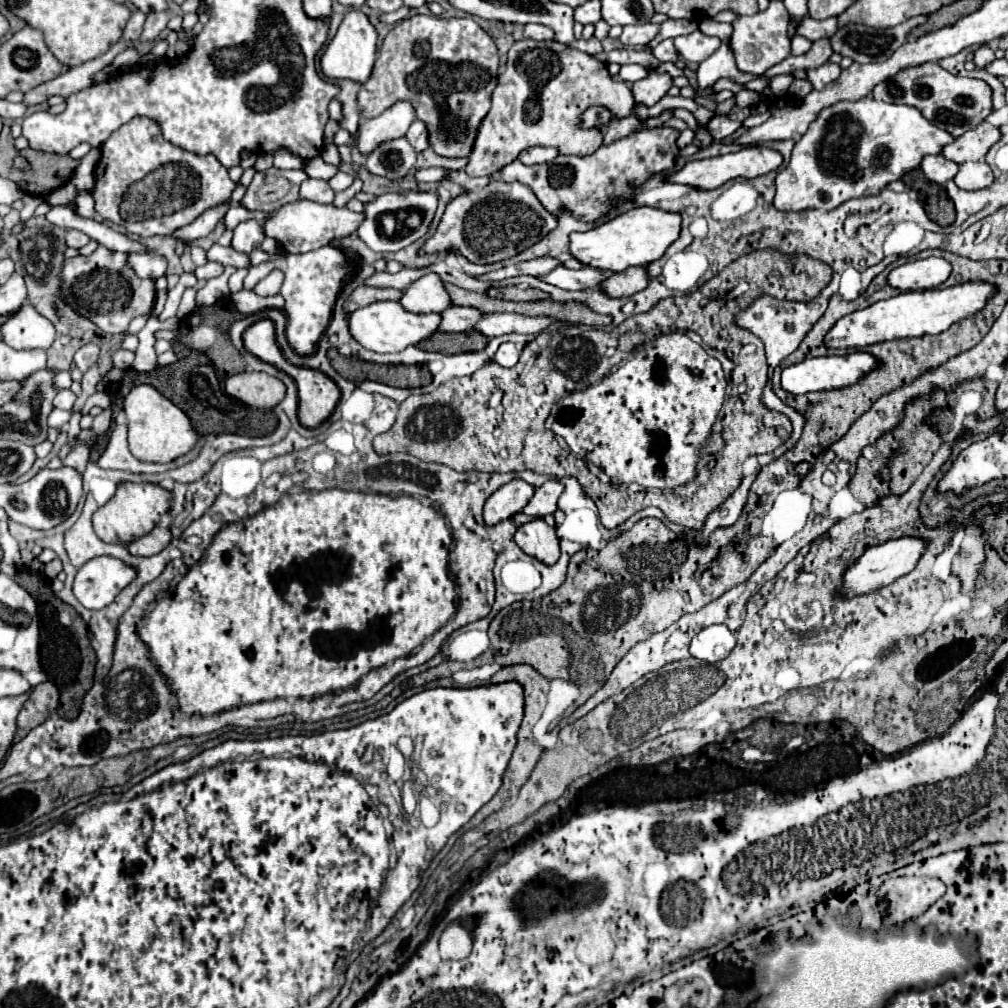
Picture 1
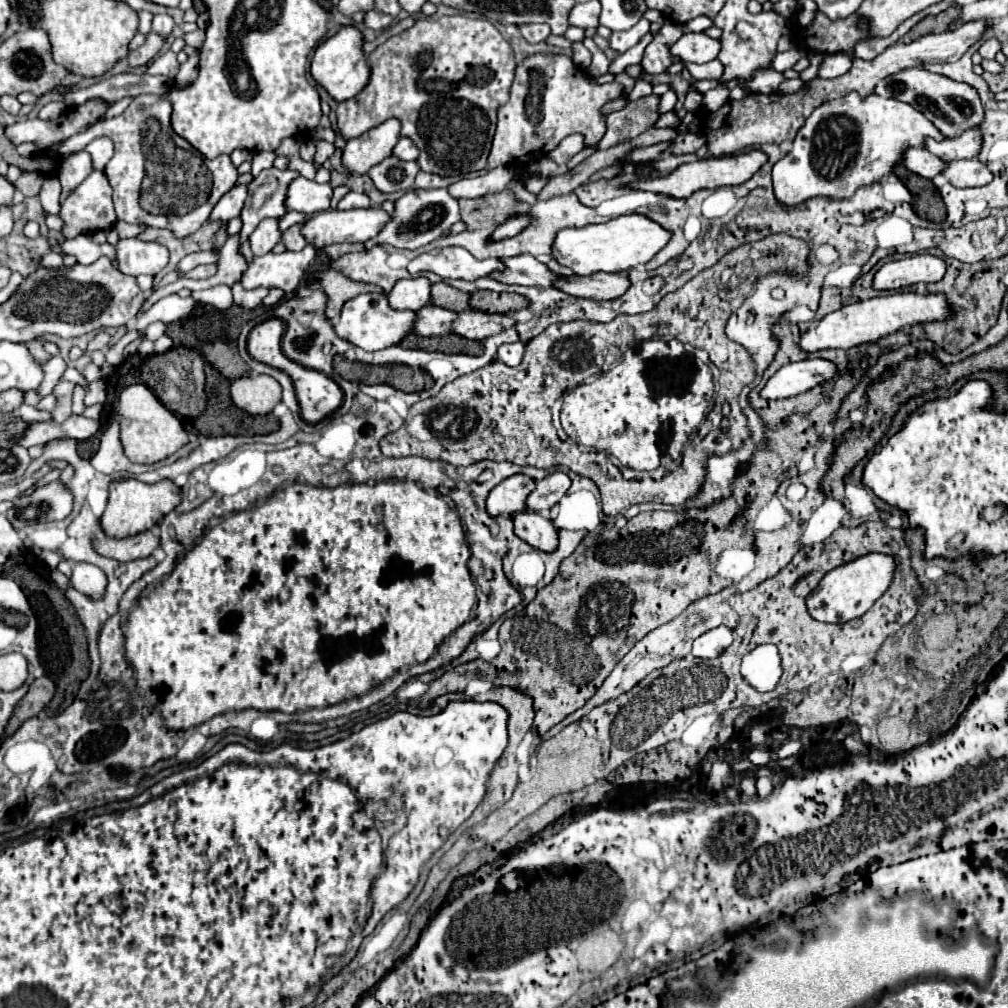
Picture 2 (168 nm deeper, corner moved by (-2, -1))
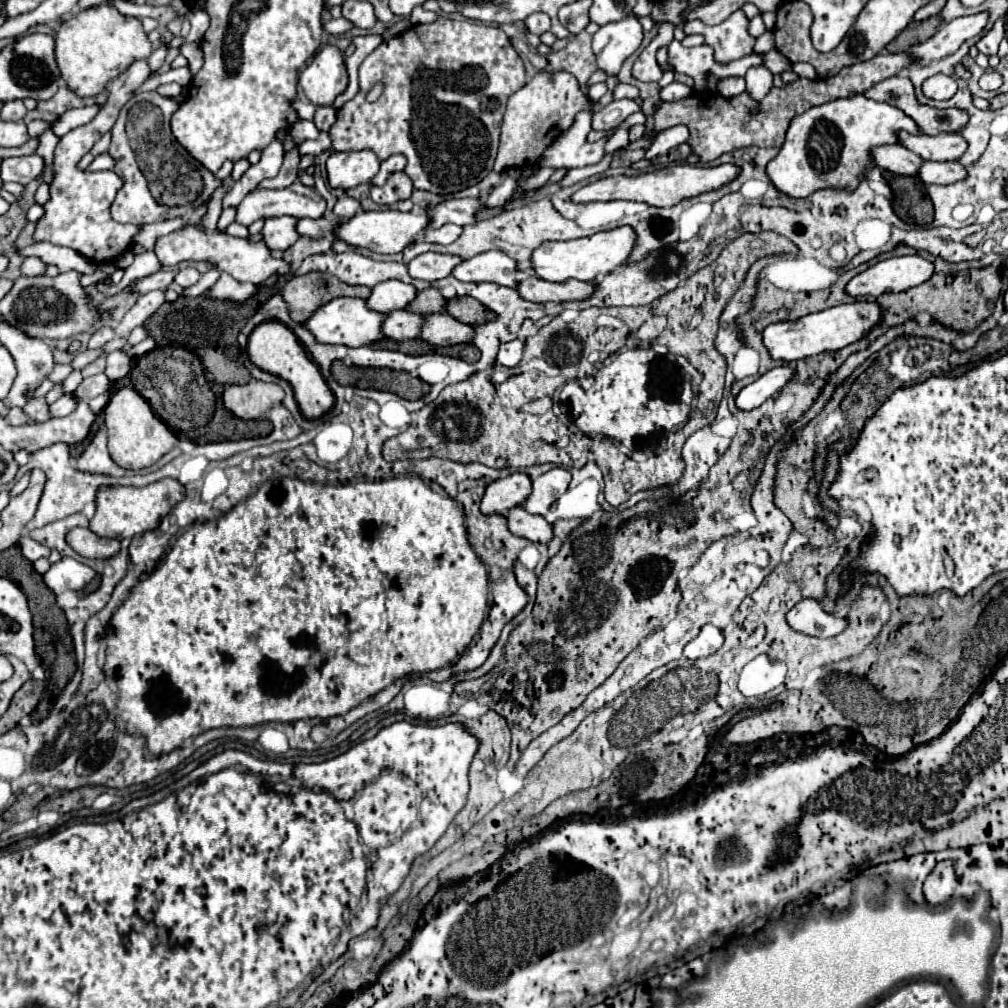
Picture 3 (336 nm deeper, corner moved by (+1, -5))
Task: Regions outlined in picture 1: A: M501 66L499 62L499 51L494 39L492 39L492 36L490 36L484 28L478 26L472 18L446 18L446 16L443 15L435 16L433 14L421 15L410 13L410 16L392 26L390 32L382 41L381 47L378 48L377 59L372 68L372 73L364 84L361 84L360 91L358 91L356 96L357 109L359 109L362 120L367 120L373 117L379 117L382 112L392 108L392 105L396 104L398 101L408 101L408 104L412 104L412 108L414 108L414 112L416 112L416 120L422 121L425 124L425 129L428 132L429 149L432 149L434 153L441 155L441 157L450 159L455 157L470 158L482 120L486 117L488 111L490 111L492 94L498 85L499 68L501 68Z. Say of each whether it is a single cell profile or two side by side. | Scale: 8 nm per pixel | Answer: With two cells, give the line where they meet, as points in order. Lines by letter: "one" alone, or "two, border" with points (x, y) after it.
A: one

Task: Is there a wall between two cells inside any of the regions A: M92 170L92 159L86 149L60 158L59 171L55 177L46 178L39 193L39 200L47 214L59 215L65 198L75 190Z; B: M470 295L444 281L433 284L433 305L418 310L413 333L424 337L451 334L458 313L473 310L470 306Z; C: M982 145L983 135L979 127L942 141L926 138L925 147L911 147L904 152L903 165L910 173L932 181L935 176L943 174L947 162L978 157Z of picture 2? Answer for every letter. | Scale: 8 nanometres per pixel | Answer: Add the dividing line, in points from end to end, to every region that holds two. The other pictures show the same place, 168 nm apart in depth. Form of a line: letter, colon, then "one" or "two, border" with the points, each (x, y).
A: two, border (57, 176), (60, 185), (58, 201), (61, 204)
B: two, border (433, 305), (453, 309), (457, 313)
C: two, border (925, 147), (936, 155), (946, 162)

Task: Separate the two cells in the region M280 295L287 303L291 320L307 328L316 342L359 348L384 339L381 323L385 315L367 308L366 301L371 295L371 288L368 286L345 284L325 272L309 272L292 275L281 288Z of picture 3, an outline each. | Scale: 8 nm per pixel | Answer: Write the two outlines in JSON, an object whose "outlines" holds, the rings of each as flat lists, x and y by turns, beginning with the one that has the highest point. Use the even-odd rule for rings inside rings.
{"outlines":[[[309,272,299,276,292,275,281,288,280,295,287,303,291,320,302,324,315,310,333,298,355,297,367,301,371,295,371,288,345,284,340,282,339,278,325,272]],[[340,297,333,298,323,304,311,317,307,318,306,322,302,323,304,328,307,328,316,342,321,344,342,345,349,348,359,348,359,346,371,345,375,341,384,339,381,332,381,323,385,318,384,314,369,310,366,306,366,301,355,297]]]}

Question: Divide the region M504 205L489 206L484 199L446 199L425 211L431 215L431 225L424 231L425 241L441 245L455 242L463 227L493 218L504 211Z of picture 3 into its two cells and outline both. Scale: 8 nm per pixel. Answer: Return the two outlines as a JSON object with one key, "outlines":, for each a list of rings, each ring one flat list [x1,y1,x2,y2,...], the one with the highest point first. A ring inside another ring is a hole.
{"outlines":[[[461,198,446,199,425,211,431,215,431,229,441,228,446,224,467,226,482,222,499,215,504,211,504,205,489,206,484,199]],[[446,224,437,229,431,229,428,227,428,230,424,231,423,237,425,241,430,243,448,245,455,242,455,240,461,236,461,233,463,233,462,226]]]}

